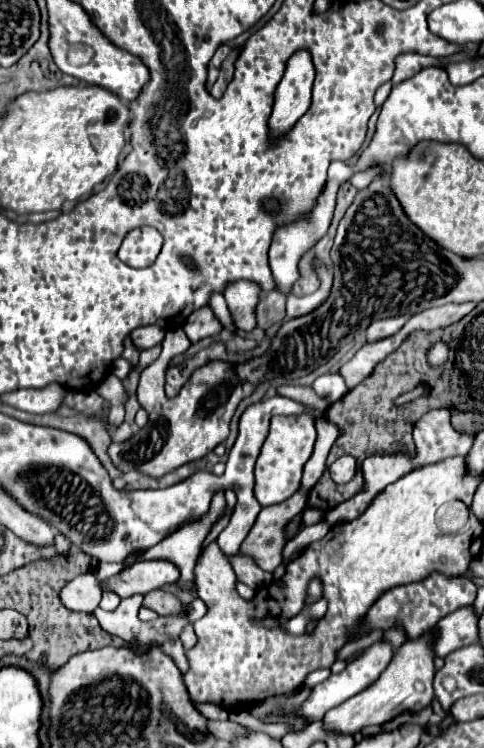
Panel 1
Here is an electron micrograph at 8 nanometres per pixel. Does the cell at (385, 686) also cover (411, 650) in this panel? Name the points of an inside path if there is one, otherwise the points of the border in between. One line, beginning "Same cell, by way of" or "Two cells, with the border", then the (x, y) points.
Same cell, by way of (396, 670)

